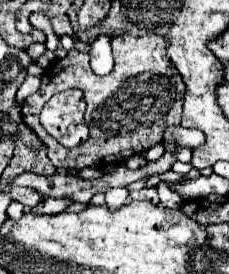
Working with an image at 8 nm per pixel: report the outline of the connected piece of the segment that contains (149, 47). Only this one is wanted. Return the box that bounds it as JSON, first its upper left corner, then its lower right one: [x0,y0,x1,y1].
[22,34,186,170]

